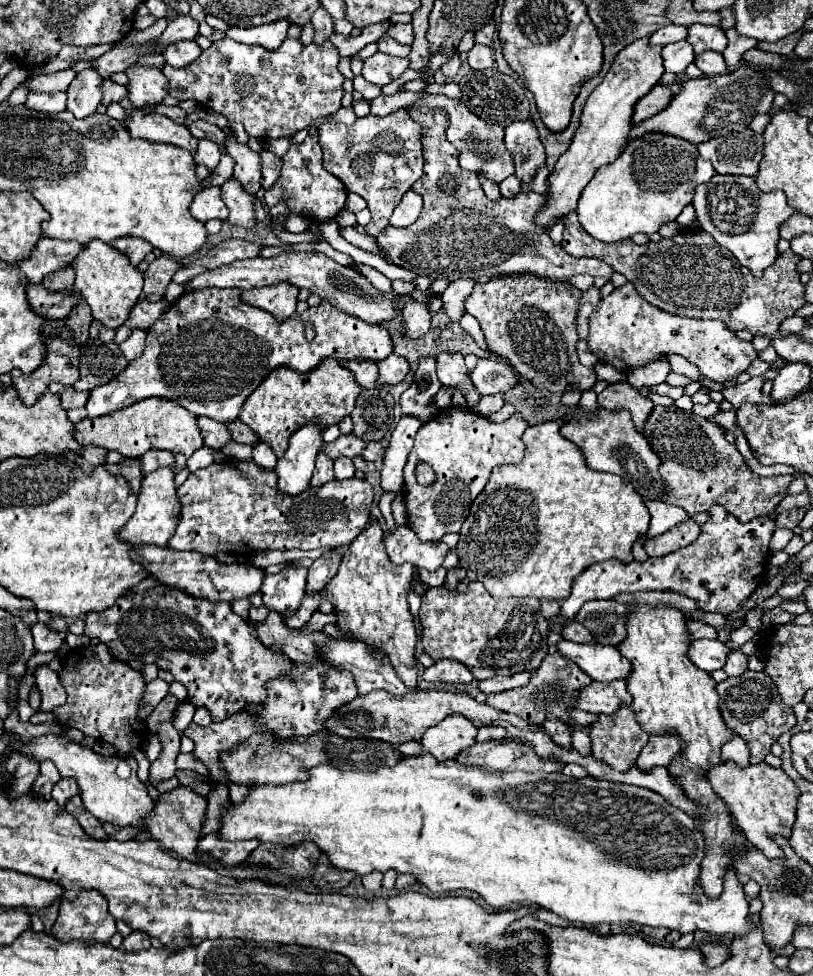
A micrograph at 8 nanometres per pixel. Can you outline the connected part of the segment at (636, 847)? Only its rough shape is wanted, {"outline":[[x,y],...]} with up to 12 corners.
{"outline":[[430,754],[252,786],[228,840],[580,924],[744,938],[662,796]]}

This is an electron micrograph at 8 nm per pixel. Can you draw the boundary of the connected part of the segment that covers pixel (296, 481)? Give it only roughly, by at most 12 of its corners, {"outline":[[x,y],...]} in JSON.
{"outline":[[304,424],[276,464],[278,488],[296,496],[310,486],[322,428]]}

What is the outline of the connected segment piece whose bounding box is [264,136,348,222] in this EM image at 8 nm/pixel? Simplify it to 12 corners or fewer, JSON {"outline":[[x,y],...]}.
{"outline":[[318,136],[292,144],[268,206],[328,222],[346,186],[322,166]]}

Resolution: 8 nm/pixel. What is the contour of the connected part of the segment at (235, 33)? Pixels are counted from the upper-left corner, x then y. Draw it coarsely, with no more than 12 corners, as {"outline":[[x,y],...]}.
{"outline":[[280,20],[252,28],[230,28],[226,36],[240,44],[276,50],[290,24]]}

